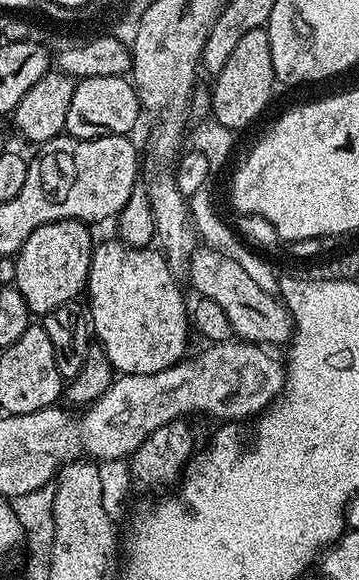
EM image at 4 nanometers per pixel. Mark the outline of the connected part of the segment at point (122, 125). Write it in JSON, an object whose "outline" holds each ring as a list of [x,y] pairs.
{"outline":[[[127,76],[81,77],[74,85],[63,132],[69,137],[77,137],[83,141],[93,141],[99,137],[122,137],[131,134],[136,120],[141,120],[141,117],[142,110],[136,88]]]}

